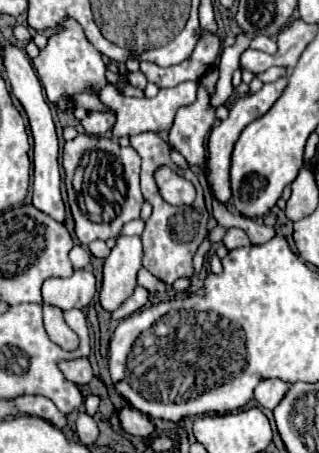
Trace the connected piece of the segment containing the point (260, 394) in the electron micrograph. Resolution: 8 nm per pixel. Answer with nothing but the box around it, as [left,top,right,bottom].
[254,379,290,409]

